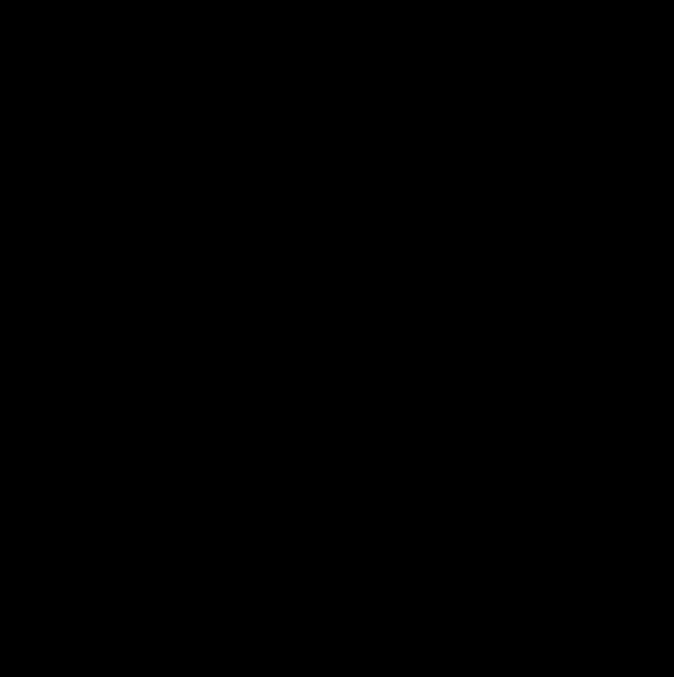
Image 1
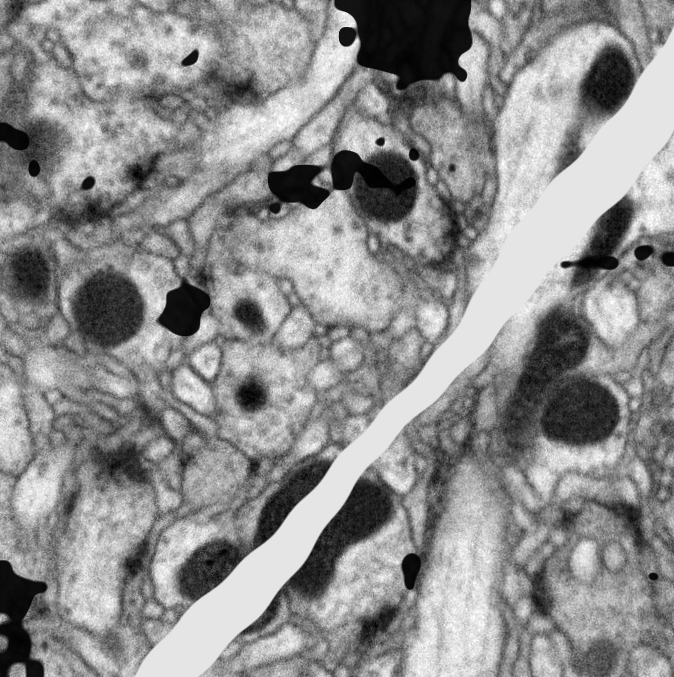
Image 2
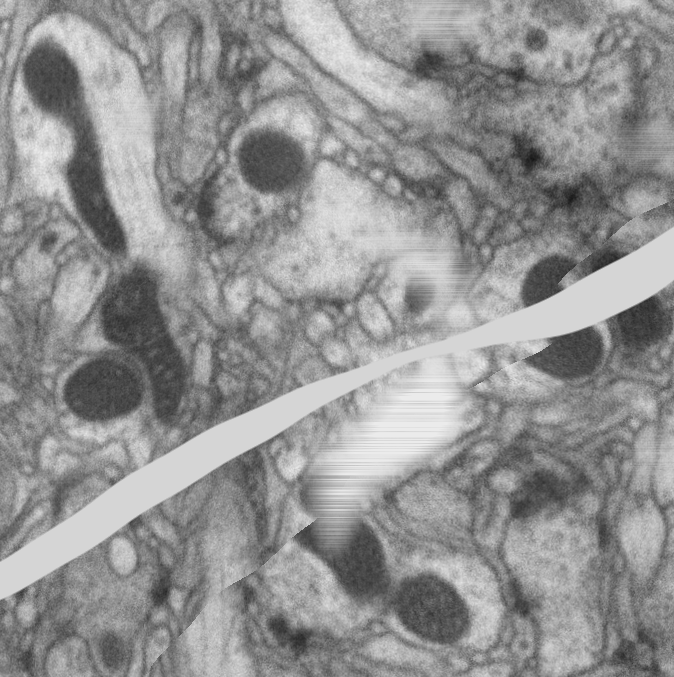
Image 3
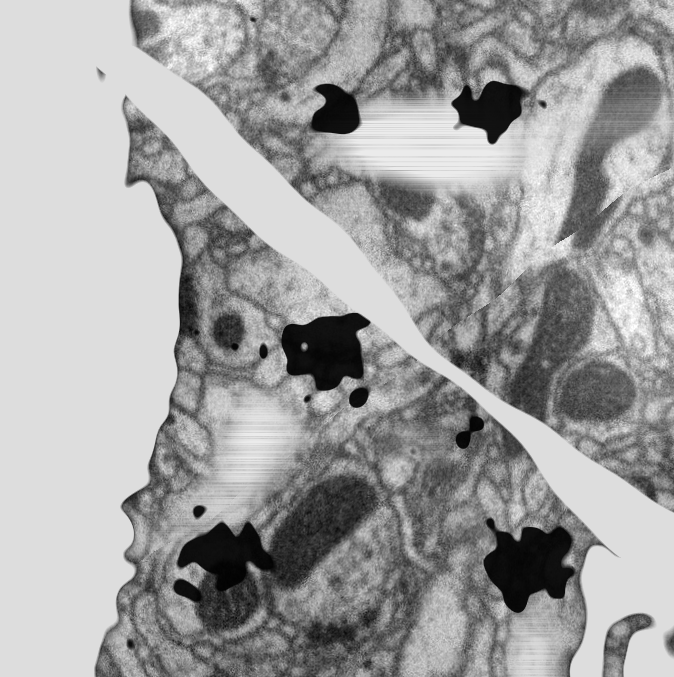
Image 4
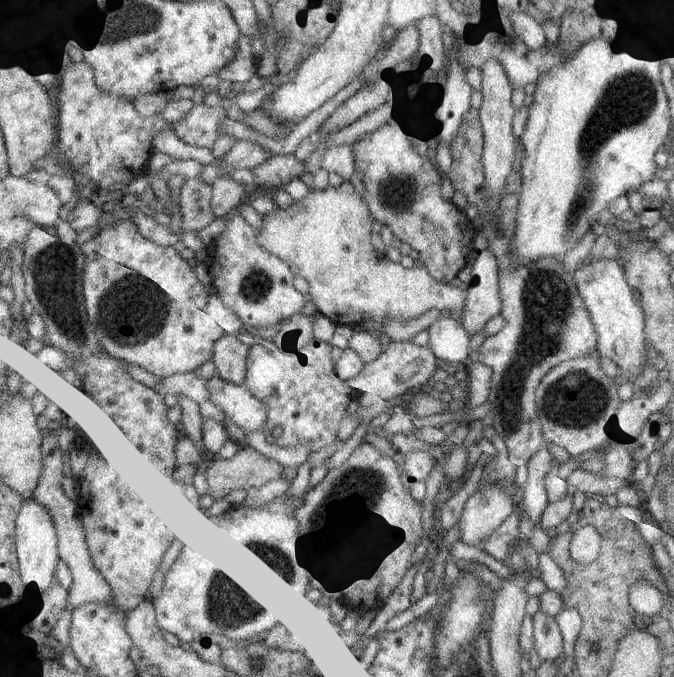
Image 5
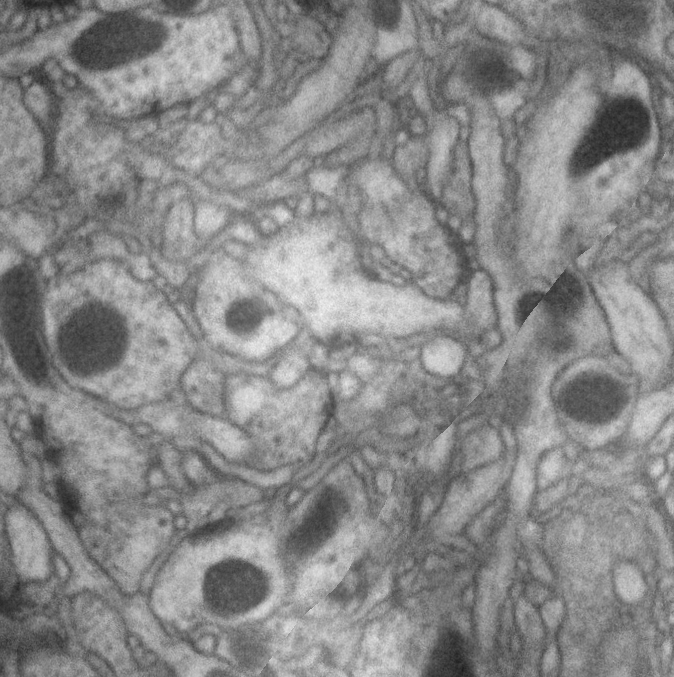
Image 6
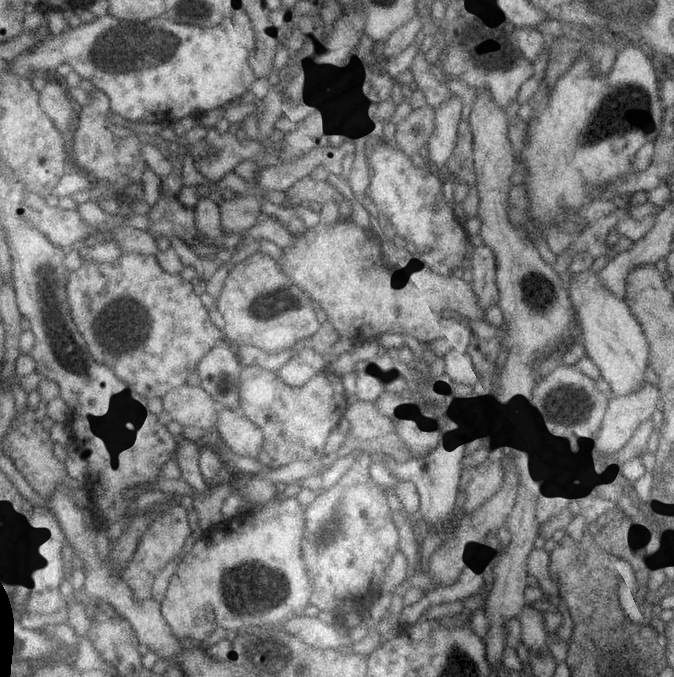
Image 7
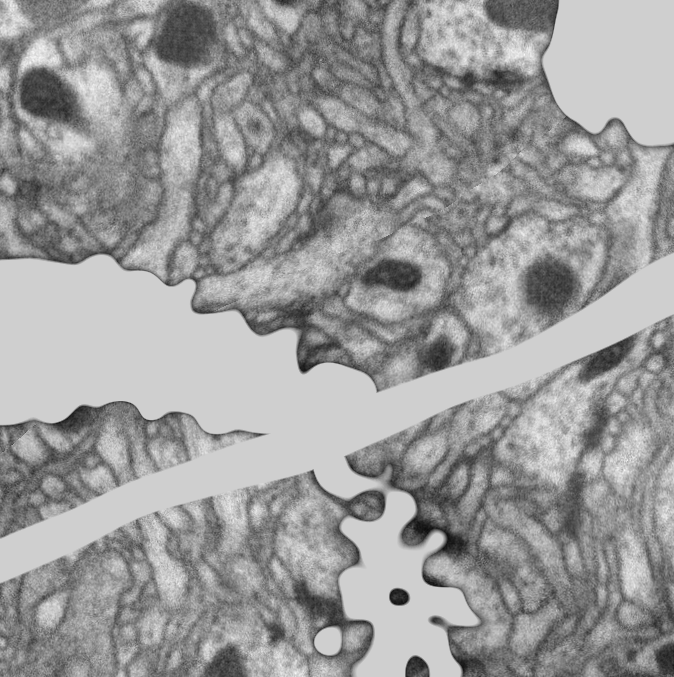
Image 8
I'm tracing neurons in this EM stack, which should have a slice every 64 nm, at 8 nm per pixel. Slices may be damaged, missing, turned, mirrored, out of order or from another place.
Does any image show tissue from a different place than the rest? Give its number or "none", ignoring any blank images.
none

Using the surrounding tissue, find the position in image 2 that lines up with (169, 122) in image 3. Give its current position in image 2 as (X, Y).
(481, 137)

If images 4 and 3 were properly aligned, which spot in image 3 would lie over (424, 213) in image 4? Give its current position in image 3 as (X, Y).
(255, 183)

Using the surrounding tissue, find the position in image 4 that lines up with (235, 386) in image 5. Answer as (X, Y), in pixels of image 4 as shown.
(189, 417)

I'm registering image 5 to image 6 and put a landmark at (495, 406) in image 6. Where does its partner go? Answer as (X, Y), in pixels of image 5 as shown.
(486, 414)

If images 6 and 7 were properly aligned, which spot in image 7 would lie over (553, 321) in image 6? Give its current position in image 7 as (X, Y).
(531, 327)

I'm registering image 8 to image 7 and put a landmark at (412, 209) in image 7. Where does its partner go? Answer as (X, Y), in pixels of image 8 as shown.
(264, 207)

